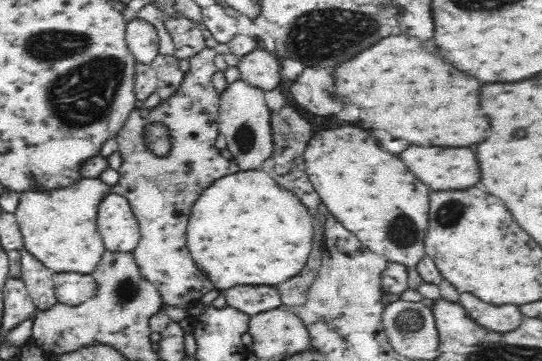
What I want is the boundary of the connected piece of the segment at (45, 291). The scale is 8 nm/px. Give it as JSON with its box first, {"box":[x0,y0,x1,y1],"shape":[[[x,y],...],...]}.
{"box":[18,247,59,313],"shape":[[[24,247],[18,251],[21,253],[21,278],[25,282],[32,304],[35,305],[35,313],[59,304],[54,293],[53,274],[43,270],[43,266],[39,266]]]}

